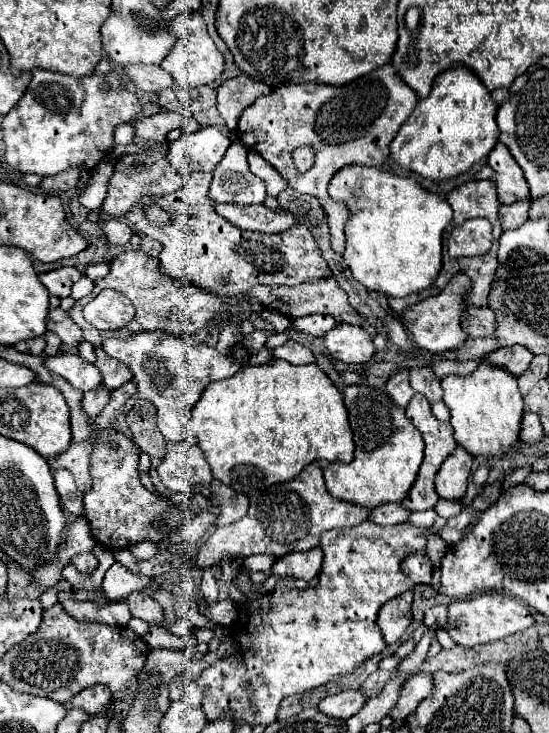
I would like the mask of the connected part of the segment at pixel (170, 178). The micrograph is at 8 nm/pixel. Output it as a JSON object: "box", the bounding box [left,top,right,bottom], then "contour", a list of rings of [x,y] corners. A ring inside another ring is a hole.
{"box":[101,153,181,217],"contour":[[[145,153],[123,155],[121,159],[117,159],[107,187],[109,187],[109,191],[107,191],[107,197],[105,197],[101,209],[111,217],[123,217],[145,195],[161,197],[165,193],[177,191],[181,187],[181,175],[171,167],[171,163],[167,161],[167,157],[163,153],[161,155],[145,155]]]}

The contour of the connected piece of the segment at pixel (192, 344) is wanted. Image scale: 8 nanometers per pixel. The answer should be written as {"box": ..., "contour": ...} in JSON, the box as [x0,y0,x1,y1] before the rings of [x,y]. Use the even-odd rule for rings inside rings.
{"box":[103,331,241,443],"contour":[[[141,331],[119,339],[105,339],[103,351],[113,359],[123,361],[133,371],[133,381],[137,383],[135,399],[149,399],[157,407],[159,431],[165,439],[177,443],[187,437],[189,415],[193,405],[201,399],[203,389],[211,381],[227,379],[241,369],[237,359],[221,355],[205,343],[161,331]]]}

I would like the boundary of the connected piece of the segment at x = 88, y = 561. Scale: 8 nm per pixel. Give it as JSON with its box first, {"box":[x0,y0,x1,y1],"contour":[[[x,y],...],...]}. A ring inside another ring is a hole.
{"box":[71,553,97,573],"contour":[[[81,553],[71,559],[71,563],[81,571],[81,573],[91,573],[97,567],[97,557],[93,553]]]}

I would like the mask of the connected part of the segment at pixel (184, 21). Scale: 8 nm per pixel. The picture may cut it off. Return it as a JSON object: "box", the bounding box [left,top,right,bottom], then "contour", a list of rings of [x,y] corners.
{"box":[161,11,223,87],"contour":[[[199,11],[183,13],[169,23],[169,31],[175,35],[175,45],[171,53],[163,59],[161,67],[175,79],[181,87],[201,87],[217,81],[223,73],[223,55],[217,51],[213,39],[207,33],[207,25]]]}

